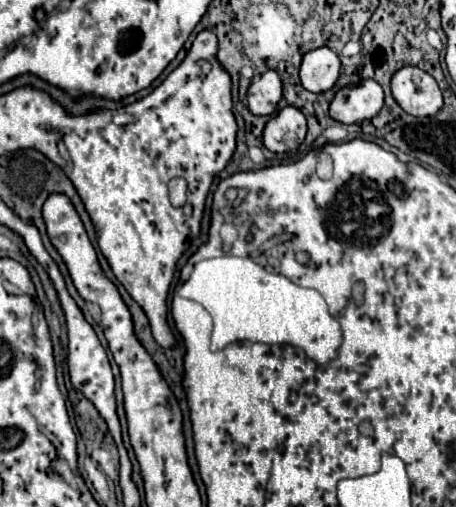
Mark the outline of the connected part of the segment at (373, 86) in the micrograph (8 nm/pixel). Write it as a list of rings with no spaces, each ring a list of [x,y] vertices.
[[[374,79],[342,87],[332,103],[330,117],[340,123],[360,123],[372,119],[384,105],[382,87]]]

